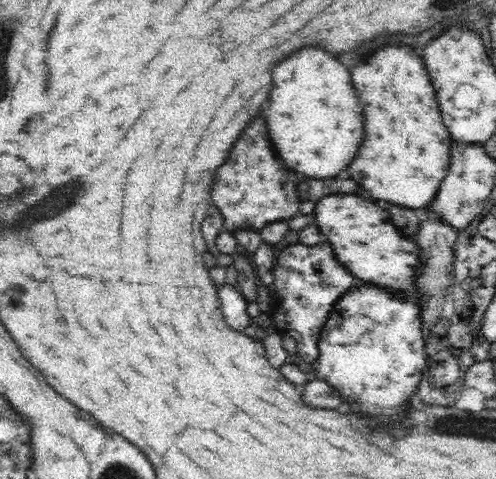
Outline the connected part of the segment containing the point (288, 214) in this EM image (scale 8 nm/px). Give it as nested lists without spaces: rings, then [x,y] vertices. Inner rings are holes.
[[[254,118],[246,130],[242,132],[240,140],[232,148],[228,162],[218,168],[214,182],[212,182],[212,200],[220,206],[224,219],[224,230],[234,232],[238,229],[254,229],[260,231],[267,223],[288,220],[300,210],[300,200],[296,194],[296,172],[288,170],[284,162],[276,160],[274,146],[270,144],[270,134],[264,118]],[[252,160],[270,160],[270,162],[252,162]]]

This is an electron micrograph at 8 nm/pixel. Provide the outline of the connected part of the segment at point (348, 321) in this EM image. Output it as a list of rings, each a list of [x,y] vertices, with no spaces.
[[[358,286],[338,298],[318,338],[316,374],[340,392],[342,400],[356,404],[370,426],[396,424],[406,416],[410,396],[417,394],[428,364],[425,338],[420,331],[420,306],[409,296]]]

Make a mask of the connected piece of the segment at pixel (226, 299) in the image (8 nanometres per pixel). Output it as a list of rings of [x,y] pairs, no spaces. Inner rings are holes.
[[[224,283],[218,289],[218,298],[224,320],[228,326],[241,333],[250,324],[253,306],[246,301],[241,290],[237,290],[228,283]]]

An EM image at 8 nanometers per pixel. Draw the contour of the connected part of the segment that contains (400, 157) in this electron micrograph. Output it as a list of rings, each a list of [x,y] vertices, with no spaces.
[[[386,46],[352,70],[366,114],[366,138],[350,164],[350,176],[374,198],[406,208],[424,208],[436,196],[450,166],[450,132],[442,124],[434,86],[422,58],[410,46]]]

